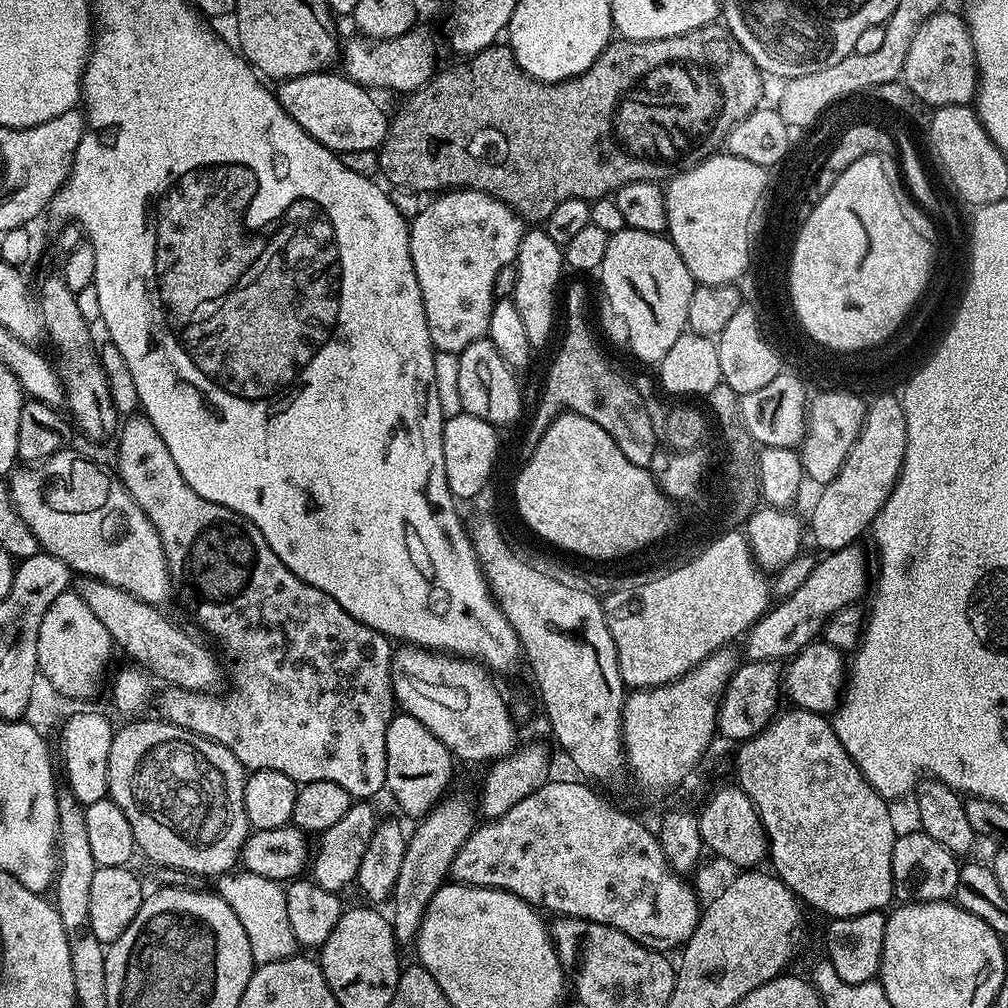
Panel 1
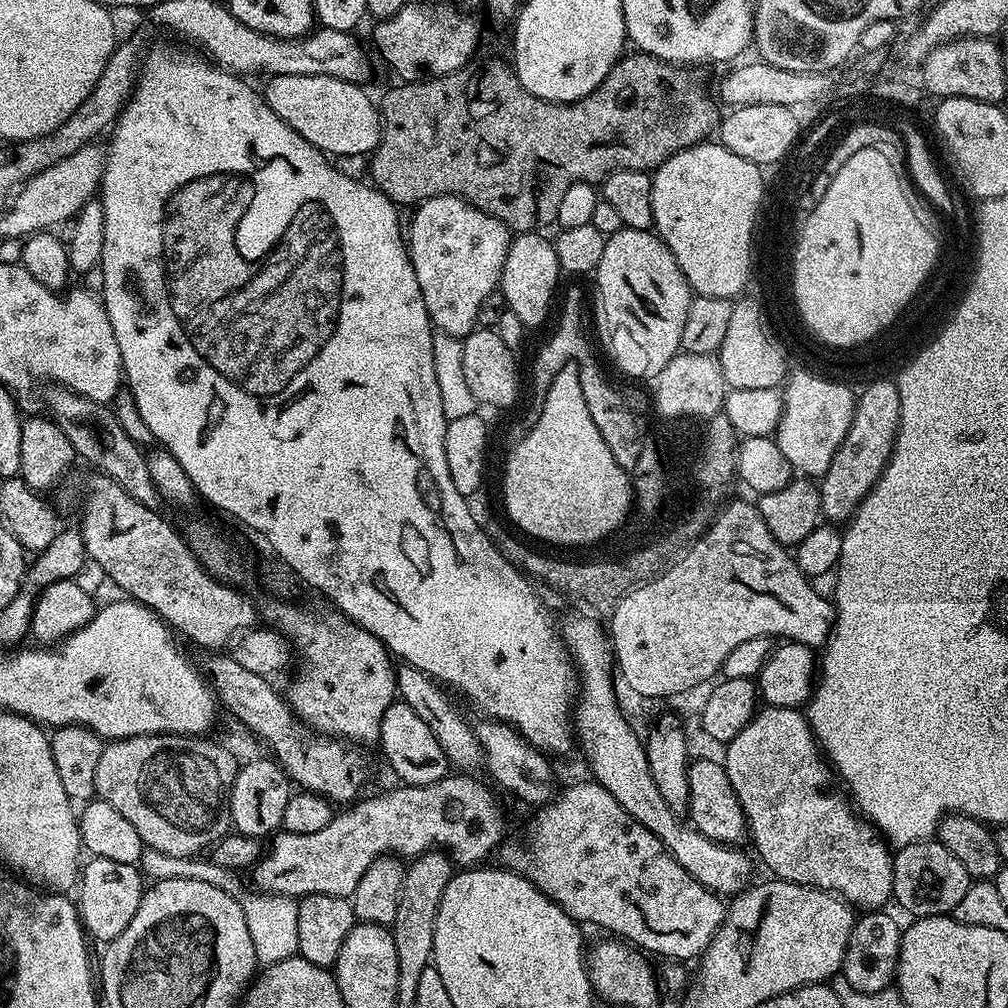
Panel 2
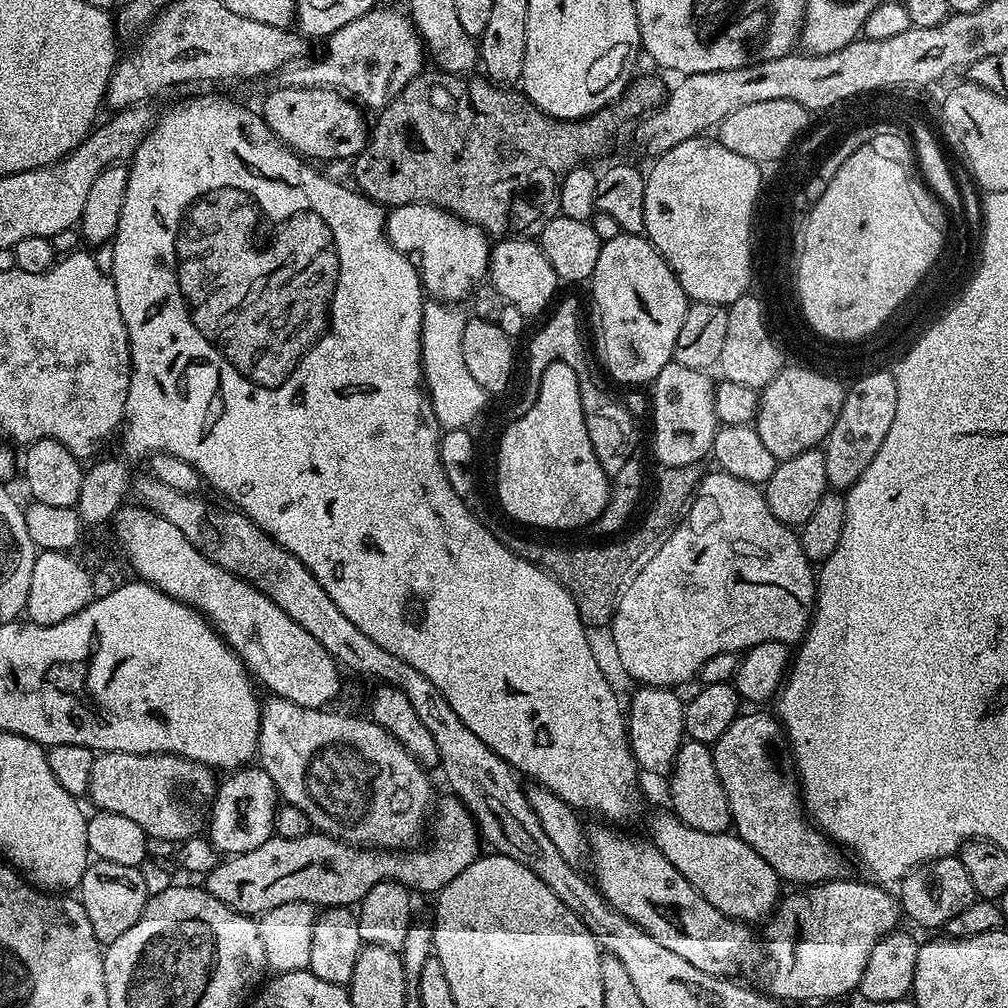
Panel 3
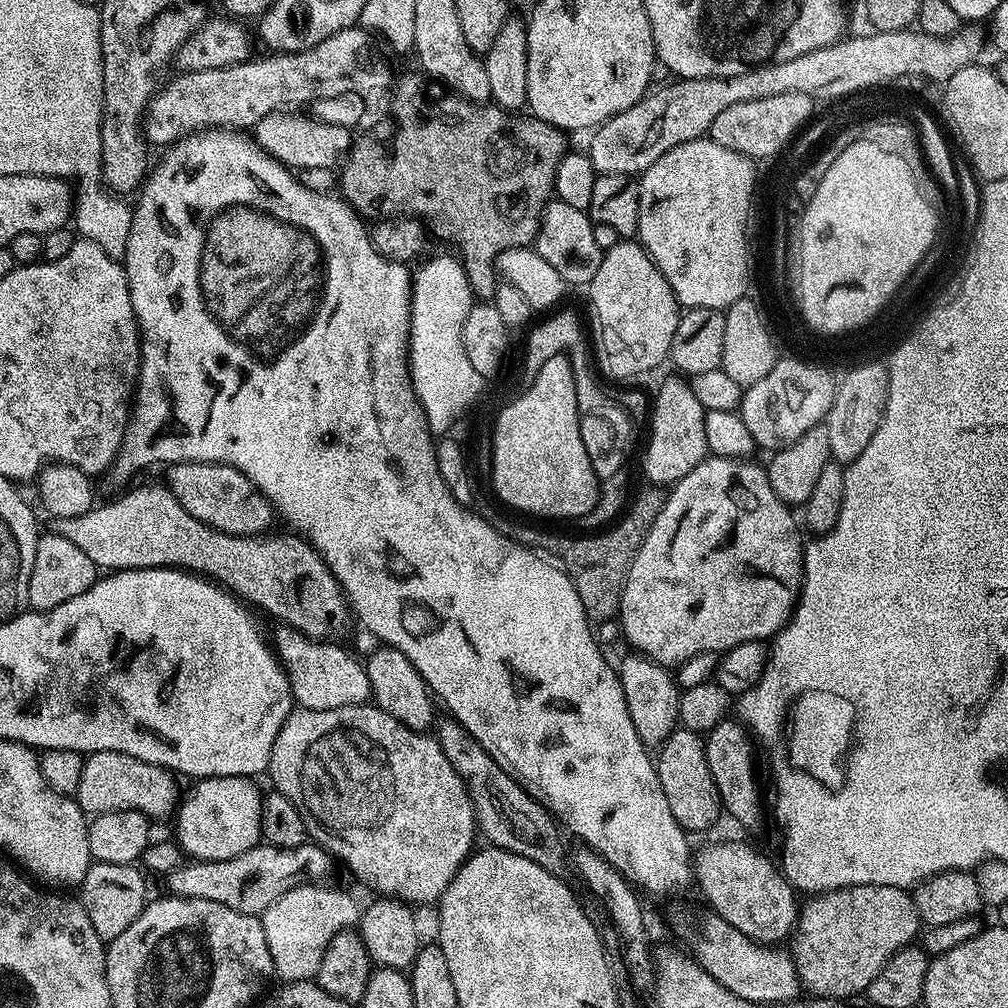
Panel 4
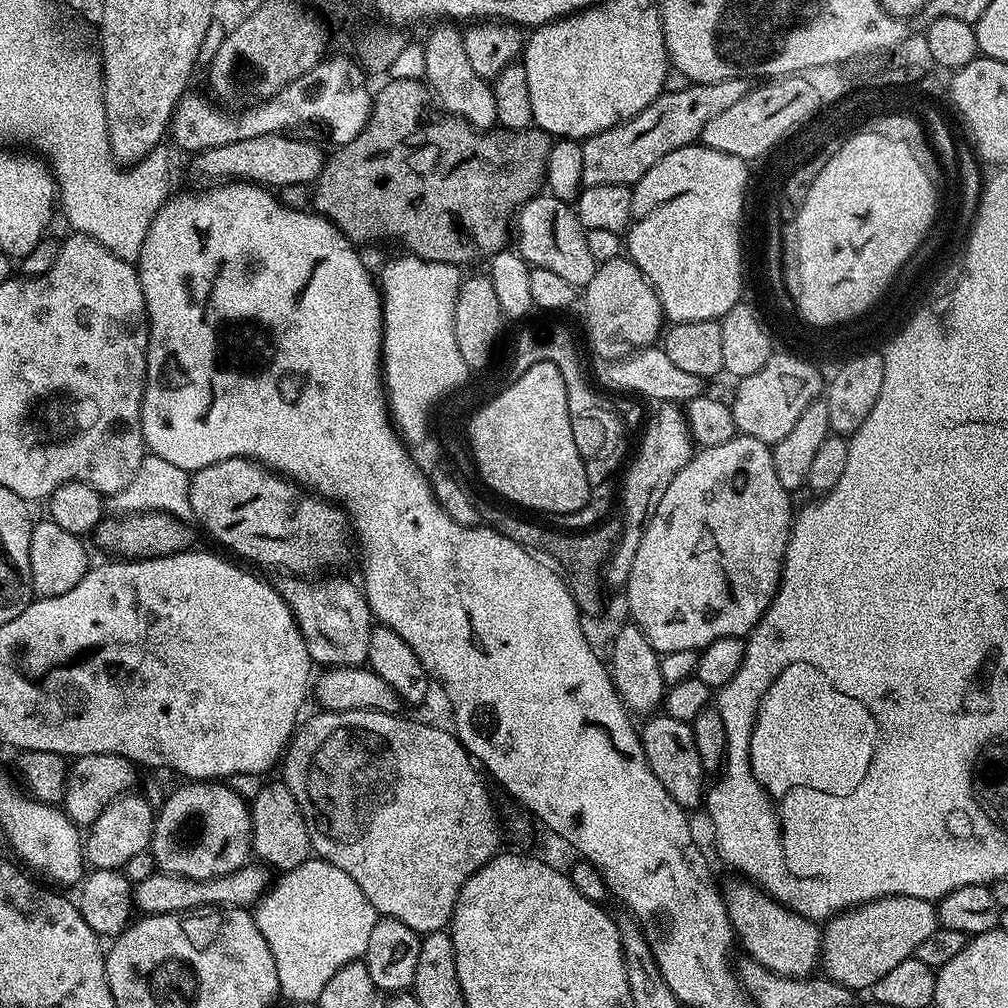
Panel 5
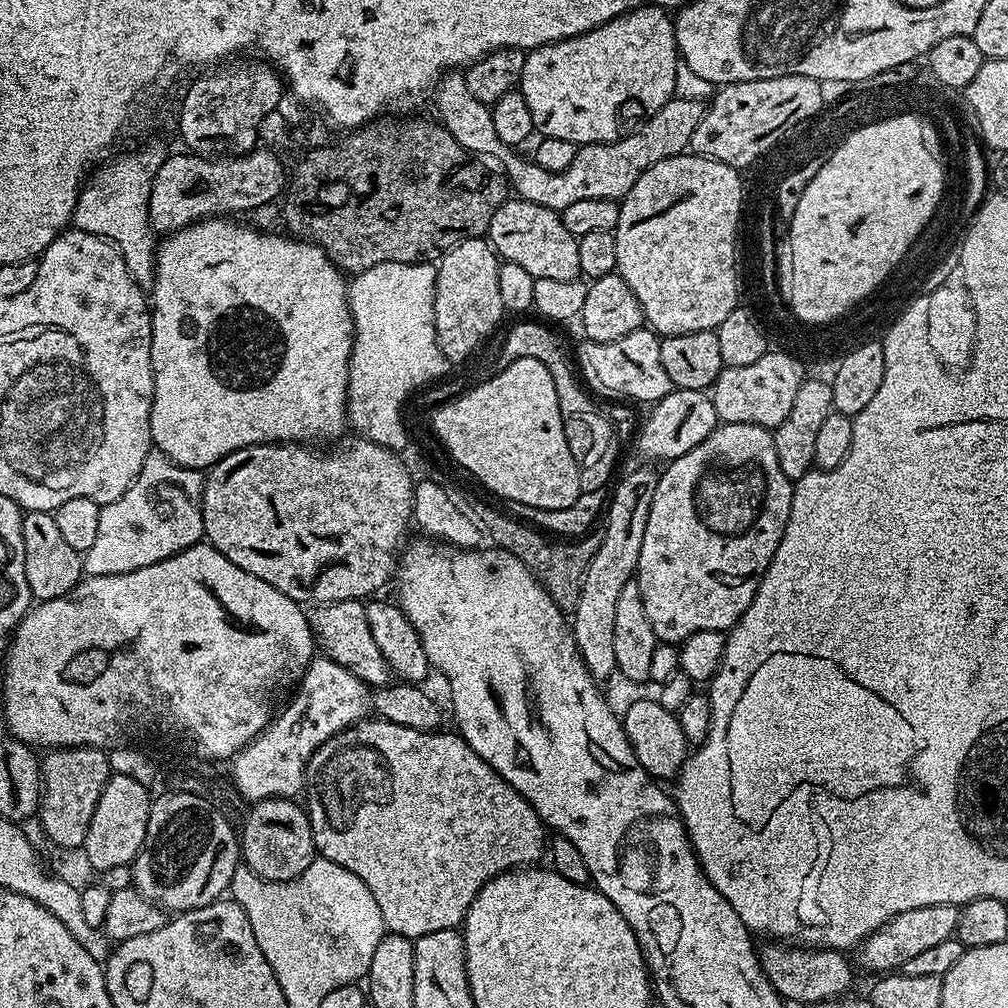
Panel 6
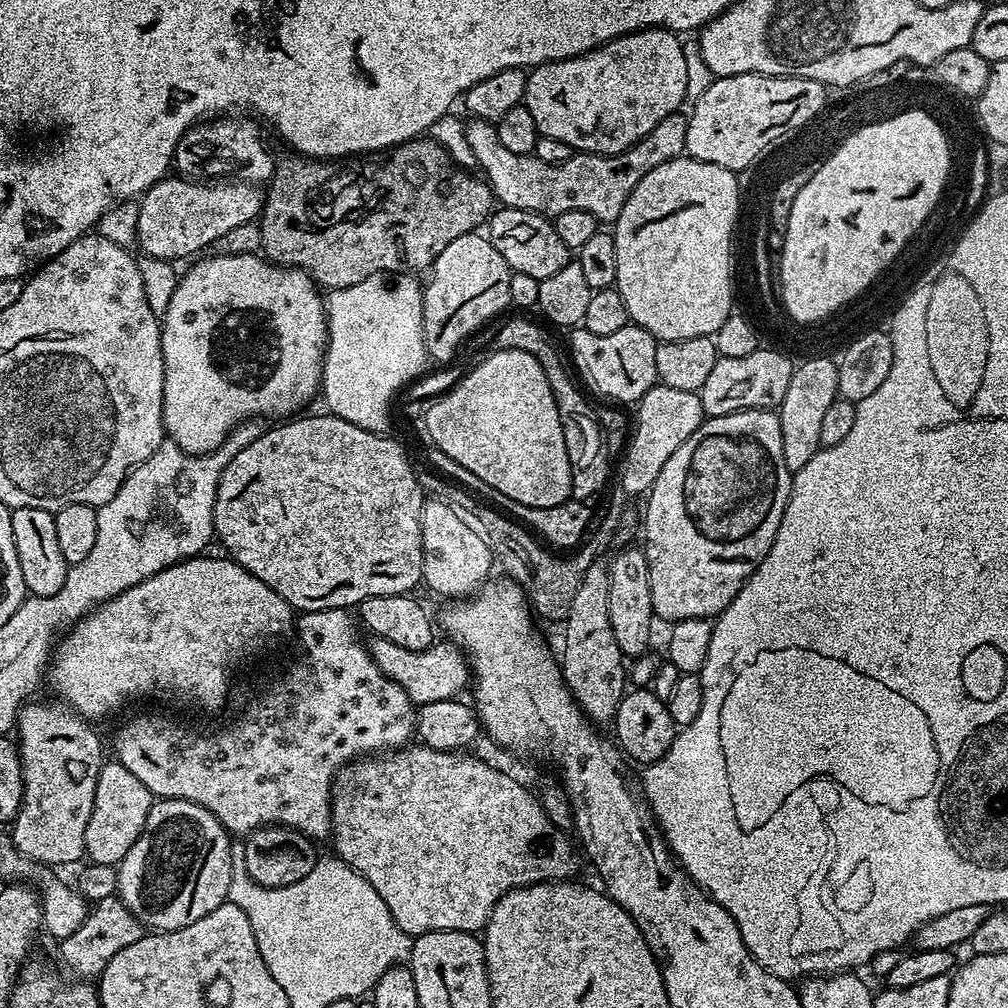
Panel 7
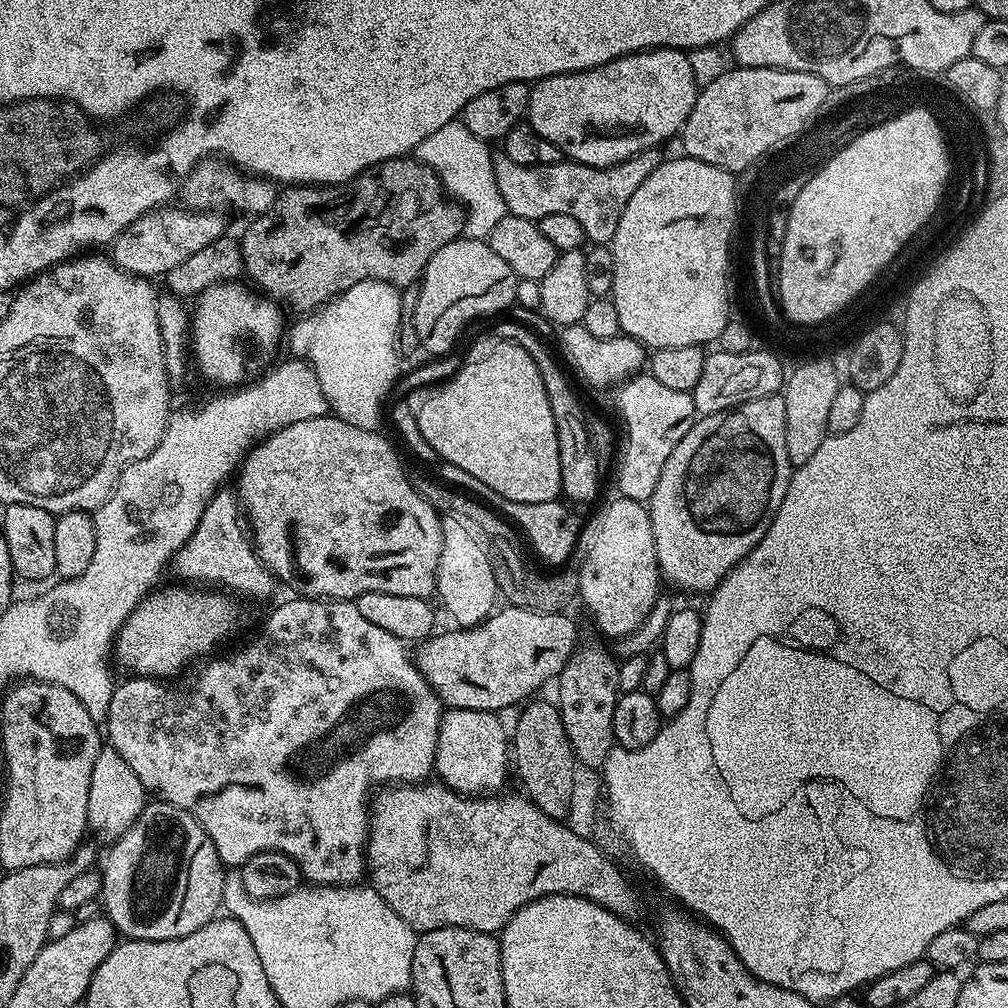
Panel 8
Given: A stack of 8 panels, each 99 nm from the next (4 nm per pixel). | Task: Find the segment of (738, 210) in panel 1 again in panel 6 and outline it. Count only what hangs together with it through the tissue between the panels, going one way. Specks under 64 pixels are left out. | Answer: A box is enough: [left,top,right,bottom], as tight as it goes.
[616,154,746,337]

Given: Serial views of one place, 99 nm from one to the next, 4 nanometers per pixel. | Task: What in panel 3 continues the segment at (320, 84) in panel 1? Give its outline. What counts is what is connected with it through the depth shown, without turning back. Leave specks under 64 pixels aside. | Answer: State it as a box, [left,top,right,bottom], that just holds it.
[262,86,370,162]

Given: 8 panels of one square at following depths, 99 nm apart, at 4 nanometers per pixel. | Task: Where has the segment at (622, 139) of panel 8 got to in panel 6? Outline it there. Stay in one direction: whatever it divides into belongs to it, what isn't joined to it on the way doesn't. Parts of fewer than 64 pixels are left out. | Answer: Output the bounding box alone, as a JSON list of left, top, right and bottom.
[518,3,680,146]

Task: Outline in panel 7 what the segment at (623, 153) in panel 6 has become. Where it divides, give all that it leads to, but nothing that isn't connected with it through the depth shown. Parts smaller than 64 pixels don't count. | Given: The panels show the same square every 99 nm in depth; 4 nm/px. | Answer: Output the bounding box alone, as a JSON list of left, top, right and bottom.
[464,114,688,222]

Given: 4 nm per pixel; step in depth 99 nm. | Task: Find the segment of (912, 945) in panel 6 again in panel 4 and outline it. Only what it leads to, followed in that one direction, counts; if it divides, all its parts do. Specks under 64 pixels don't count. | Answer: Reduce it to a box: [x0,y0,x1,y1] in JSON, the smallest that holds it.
[791,886,921,1000]

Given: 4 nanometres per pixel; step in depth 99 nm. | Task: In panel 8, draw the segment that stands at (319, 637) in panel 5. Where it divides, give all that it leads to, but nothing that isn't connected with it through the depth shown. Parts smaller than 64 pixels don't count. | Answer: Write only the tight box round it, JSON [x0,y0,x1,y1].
[415,606,578,713]

